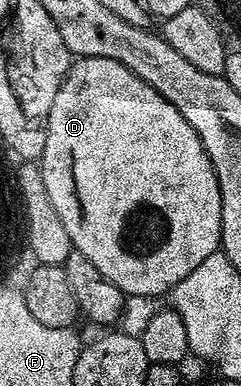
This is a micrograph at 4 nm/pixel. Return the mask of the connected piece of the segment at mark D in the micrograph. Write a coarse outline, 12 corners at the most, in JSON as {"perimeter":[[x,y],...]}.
{"perimeter":[[76,58],[38,160],[124,295],[221,249],[186,116],[118,60]]}

